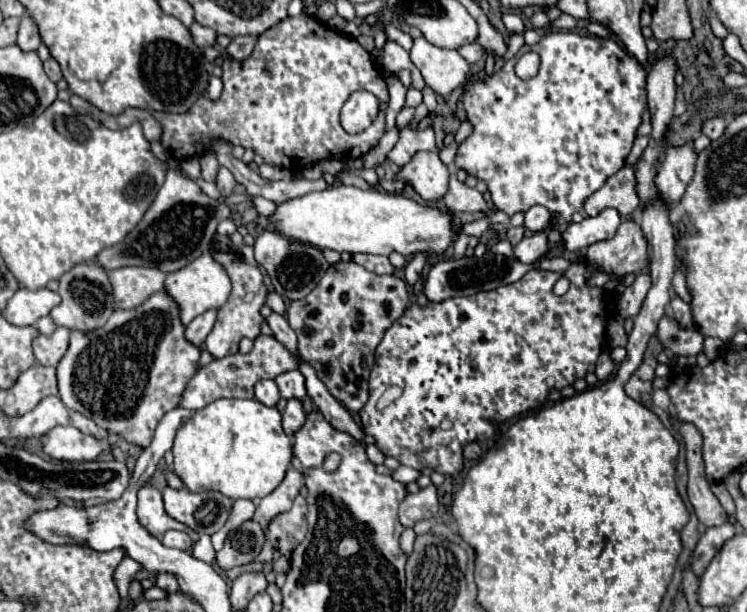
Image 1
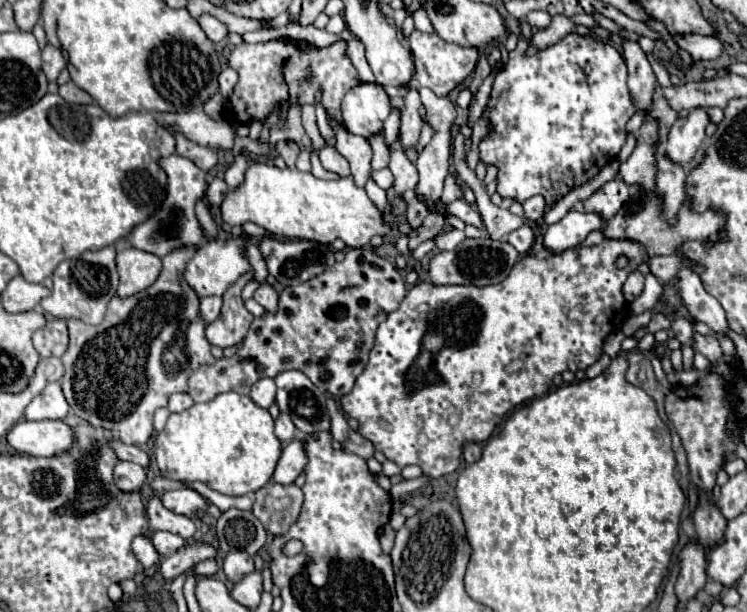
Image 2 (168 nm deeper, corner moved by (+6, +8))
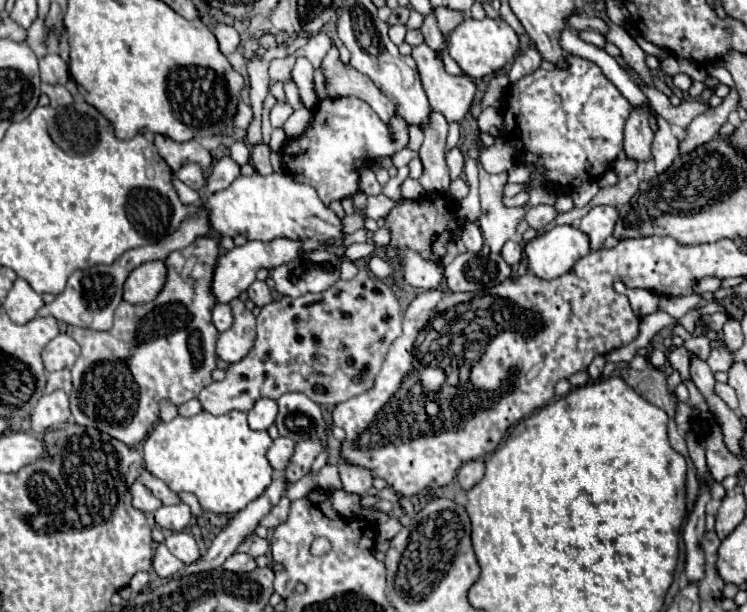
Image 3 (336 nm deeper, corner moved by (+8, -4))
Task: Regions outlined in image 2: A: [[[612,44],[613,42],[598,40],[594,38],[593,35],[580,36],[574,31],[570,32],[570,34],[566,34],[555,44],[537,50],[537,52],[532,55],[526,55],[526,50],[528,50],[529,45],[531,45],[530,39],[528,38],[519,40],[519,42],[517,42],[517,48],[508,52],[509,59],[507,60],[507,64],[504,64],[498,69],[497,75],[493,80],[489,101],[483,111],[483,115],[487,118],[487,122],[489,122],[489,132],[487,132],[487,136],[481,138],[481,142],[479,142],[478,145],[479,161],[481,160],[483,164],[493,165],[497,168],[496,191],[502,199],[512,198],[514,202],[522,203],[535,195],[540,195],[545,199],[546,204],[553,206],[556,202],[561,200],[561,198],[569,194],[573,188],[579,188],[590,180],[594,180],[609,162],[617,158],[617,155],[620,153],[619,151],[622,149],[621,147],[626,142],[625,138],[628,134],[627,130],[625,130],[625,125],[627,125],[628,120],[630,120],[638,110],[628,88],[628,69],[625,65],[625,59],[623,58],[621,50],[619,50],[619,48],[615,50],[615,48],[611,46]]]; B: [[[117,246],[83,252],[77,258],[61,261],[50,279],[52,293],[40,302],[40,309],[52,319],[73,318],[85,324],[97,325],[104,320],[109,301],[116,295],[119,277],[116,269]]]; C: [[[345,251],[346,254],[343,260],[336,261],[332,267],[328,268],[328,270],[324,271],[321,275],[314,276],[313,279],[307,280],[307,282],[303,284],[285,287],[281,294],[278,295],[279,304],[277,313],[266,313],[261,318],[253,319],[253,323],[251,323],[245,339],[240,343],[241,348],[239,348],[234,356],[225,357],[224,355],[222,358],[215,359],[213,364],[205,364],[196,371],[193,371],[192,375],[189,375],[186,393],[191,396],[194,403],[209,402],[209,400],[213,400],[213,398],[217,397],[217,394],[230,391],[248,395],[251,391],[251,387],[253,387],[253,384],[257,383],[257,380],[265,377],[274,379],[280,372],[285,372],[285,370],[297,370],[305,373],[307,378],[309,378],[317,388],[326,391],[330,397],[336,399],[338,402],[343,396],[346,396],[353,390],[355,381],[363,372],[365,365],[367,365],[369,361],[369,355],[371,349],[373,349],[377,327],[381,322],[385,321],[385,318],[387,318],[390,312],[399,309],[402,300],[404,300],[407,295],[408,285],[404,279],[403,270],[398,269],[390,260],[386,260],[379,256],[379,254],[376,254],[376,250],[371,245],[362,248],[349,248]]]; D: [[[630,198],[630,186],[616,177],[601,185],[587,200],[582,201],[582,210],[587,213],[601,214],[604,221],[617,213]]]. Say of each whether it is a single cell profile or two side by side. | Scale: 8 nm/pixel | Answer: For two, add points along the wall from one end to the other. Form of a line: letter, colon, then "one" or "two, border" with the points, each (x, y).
A: one
B: one
C: one
D: one

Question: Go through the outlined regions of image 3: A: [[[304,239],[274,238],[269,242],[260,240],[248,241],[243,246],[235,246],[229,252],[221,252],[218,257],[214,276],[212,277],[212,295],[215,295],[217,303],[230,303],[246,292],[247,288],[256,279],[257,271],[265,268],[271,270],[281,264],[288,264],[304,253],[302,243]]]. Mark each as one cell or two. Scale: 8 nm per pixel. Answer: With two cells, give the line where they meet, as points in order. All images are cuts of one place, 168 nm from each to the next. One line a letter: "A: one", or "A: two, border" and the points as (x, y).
A: one

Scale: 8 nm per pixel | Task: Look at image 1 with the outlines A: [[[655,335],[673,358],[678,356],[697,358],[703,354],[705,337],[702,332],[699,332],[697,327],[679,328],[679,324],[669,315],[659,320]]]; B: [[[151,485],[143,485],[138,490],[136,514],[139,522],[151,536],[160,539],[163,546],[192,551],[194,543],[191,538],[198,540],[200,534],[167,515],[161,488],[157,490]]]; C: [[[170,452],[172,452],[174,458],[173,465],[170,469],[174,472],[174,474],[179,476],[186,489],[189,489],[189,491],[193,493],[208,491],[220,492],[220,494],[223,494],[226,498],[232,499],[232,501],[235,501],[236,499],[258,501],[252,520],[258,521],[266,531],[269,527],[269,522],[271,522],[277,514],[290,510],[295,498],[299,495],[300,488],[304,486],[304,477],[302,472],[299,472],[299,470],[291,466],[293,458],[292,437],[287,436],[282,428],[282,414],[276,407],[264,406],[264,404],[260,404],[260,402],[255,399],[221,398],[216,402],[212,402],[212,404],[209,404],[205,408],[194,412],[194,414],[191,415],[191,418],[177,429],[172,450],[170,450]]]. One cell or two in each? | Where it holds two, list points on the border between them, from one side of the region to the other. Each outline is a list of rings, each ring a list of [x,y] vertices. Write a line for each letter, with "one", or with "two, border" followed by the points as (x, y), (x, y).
A: one
B: two, border (191, 537), (184, 531), (169, 529), (162, 534), (160, 539)
C: two, border (290, 465), (280, 482), (267, 495), (257, 500)

